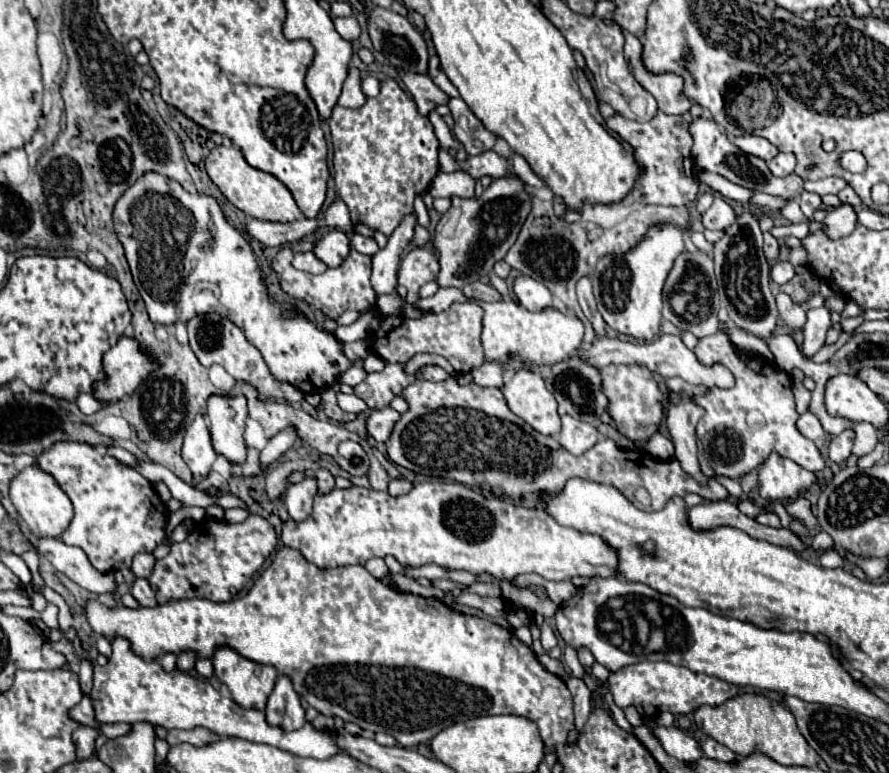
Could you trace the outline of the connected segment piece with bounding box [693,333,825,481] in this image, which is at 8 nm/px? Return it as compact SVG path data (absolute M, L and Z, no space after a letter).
M725 333L703 337L693 351L705 365L727 365L737 379L733 389L715 387L705 397L693 397L701 407L705 407L705 415L695 427L703 475L711 477L713 473L715 477L739 481L755 471L771 451L777 451L781 457L795 461L807 471L817 473L825 469L825 459L817 445L797 429L799 413L795 411L791 379L785 371L779 371L775 365L761 365L761 359L733 353L731 341Z

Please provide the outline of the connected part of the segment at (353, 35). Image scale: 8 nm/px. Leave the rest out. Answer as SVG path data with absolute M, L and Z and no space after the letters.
M354 16L350 17L337 17L333 19L333 23L336 31L343 37L345 40L355 40L361 34L361 29L358 21Z

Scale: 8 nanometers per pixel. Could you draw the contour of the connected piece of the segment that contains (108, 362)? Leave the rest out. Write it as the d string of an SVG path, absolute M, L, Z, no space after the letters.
M121 337L115 347L103 353L103 375L107 375L107 383L95 383L91 395L103 403L115 403L123 395L131 395L157 367L155 361L141 353L135 339Z

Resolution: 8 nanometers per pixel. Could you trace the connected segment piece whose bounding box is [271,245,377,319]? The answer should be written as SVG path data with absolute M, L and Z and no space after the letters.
M289 245L281 247L281 251L277 253L277 257L273 259L273 271L279 275L279 283L281 289L293 297L293 299L301 299L307 305L323 311L327 317L337 319L343 311L353 309L359 313L367 313L376 303L377 295L371 285L371 255L361 255L355 249L351 249L349 257L345 259L343 265L335 267L335 269L327 269L321 275L311 275L305 271L297 271L291 265L293 259L293 251Z

